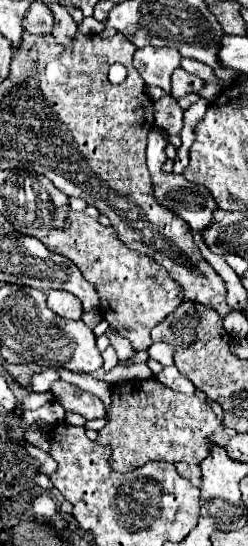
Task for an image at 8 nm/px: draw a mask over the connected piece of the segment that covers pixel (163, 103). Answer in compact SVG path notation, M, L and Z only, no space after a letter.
M165 96L155 102L155 124L167 134L181 134L183 110L179 108L175 98Z

